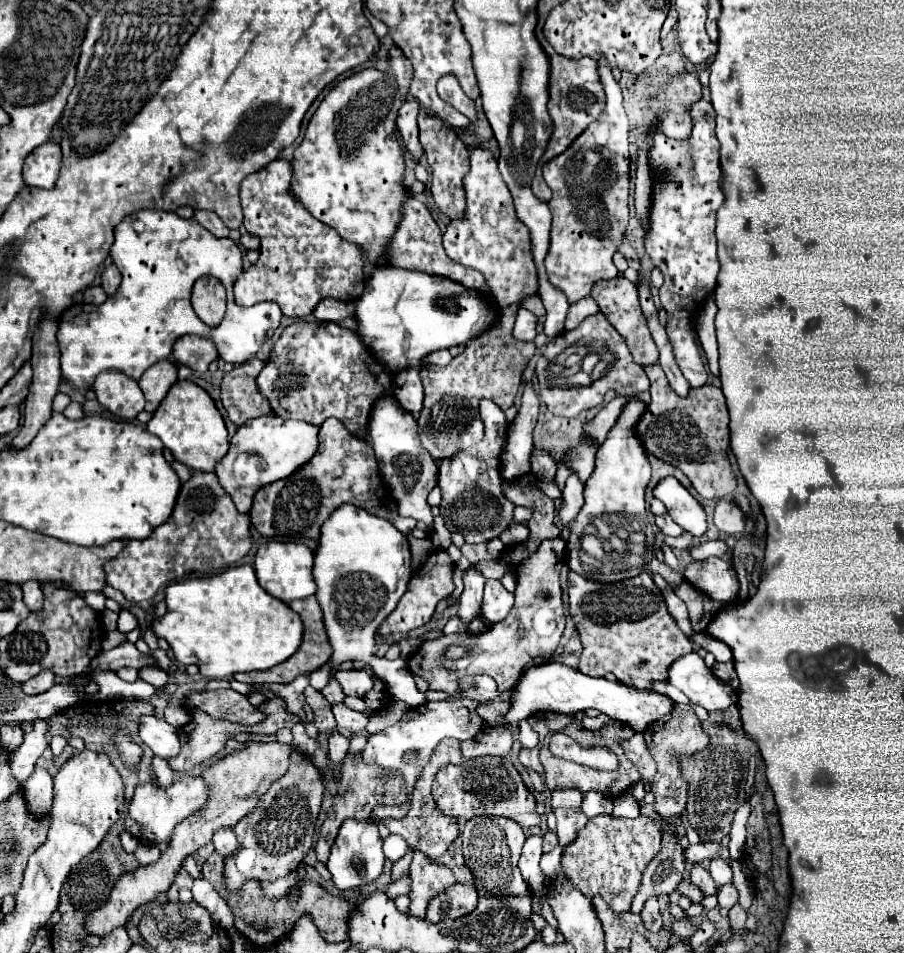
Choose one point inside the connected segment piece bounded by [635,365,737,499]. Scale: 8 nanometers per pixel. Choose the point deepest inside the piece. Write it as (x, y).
(691, 433)

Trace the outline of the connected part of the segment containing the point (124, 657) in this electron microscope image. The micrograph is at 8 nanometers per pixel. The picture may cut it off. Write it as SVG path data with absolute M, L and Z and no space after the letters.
M125 641L109 651L101 651L99 655L95 655L95 659L91 661L91 667L101 667L101 669L111 669L117 671L119 667L135 667L141 669L143 665L157 665L155 659L151 655L143 655L141 651L137 651L137 647L131 641Z

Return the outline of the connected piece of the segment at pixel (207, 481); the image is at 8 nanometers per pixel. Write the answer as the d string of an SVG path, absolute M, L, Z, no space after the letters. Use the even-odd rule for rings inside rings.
M191 469L189 481L181 483L179 497L171 517L153 529L143 541L127 541L125 549L105 563L107 585L121 591L127 601L143 603L155 597L161 587L167 587L185 575L215 575L235 565L251 549L251 521L235 509L231 495L219 485L213 471Z

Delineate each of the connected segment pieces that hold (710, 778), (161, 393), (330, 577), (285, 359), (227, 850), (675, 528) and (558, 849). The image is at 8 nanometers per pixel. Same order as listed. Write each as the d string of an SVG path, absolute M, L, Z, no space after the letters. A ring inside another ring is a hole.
M737 705L709 715L709 719L703 721L703 729L711 741L703 751L689 755L689 769L683 769L683 779L689 785L685 817L701 841L719 843L729 833L733 813L745 803L747 765L751 755L757 753L757 745L745 735Z
M165 359L151 365L151 369L147 369L139 379L139 387L143 389L147 401L145 411L153 413L175 381L177 381L177 367L171 361Z
M341 505L321 525L313 577L317 583L315 597L323 609L329 645L333 647L327 665L321 665L309 675L311 687L321 691L337 665L343 661L369 661L375 655L377 629L395 611L411 579L409 543L389 521L355 505Z
M297 321L281 337L287 337L287 347L281 353L273 347L257 377L259 391L267 397L273 413L317 427L325 419L337 417L351 435L357 437L365 431L375 399L391 391L391 373L369 353L357 331L337 323Z
M223 827L219 829L215 835L213 835L213 845L215 845L215 851L223 857L231 855L237 847L237 839L235 839L235 833L231 827Z
M669 515L655 517L655 523L657 523L657 527L661 529L661 533L665 533L665 535L671 535L671 537L679 537L679 535L683 535L683 529L681 529Z
M557 845L553 851L549 853L544 853L540 859L540 867L545 873L546 877L554 881L562 872L561 867L561 854L563 848L560 845Z

